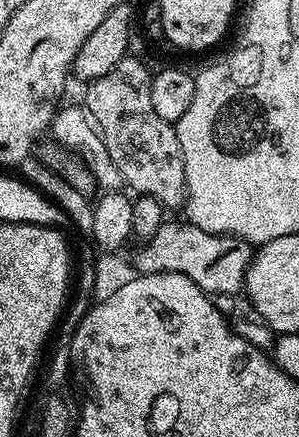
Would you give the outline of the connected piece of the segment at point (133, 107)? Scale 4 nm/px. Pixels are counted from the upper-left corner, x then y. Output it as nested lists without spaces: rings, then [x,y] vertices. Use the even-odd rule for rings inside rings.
[[[128,55],[113,67],[113,71],[90,82],[81,101],[99,130],[99,137],[122,177],[122,184],[128,190],[136,189],[136,194],[157,199],[164,210],[171,211],[178,205],[180,208],[187,199],[185,163],[175,125],[161,119],[153,107],[153,99],[149,96],[151,78],[143,60]]]

